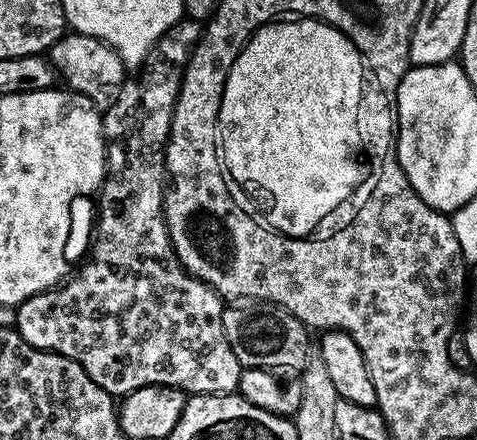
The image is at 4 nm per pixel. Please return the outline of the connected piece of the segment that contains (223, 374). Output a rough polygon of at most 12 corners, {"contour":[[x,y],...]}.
{"contour":[[203,23],[102,114],[96,241],[20,337],[125,396],[233,394],[223,298],[182,267],[166,142]]}

